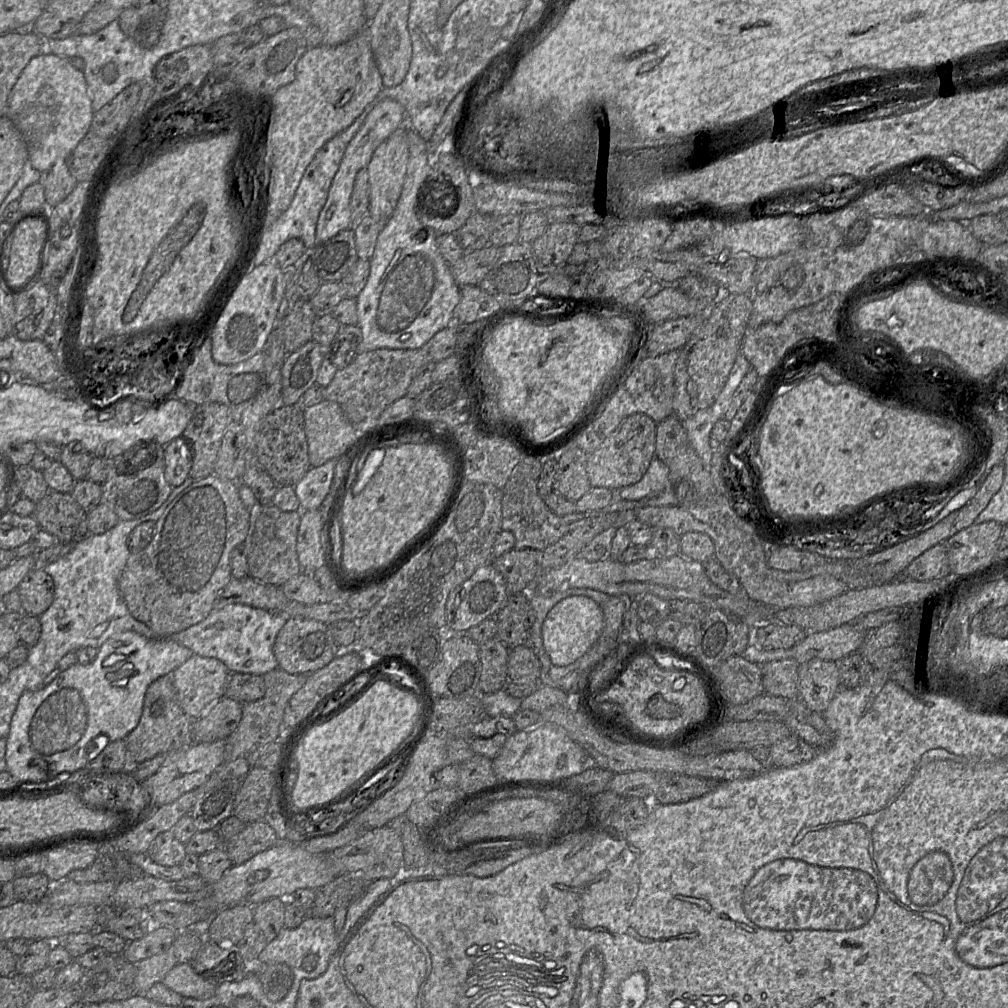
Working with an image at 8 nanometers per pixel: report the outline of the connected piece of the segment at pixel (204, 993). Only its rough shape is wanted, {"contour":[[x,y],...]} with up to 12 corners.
{"contour":[[189,963],[174,966],[162,981],[183,998],[205,1000],[217,984]]}

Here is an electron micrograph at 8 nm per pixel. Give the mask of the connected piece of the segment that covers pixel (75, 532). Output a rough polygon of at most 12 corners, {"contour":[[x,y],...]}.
{"contour":[[49,490],[33,516],[59,543],[89,534],[87,512],[71,493]]}

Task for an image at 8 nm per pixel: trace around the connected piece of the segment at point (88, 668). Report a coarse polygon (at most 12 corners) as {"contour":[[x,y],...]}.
{"contour":[[112,635],[20,696],[6,737],[18,783],[84,769],[124,740],[148,686],[193,654]]}

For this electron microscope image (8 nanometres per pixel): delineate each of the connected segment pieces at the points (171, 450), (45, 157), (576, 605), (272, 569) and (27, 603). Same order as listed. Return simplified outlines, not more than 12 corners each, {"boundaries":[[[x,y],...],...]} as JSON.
{"boundaries":[[[191,443],[164,446],[165,478],[172,488],[189,476]],[[40,54],[8,97],[34,169],[90,131],[83,71]],[[587,596],[559,601],[542,624],[555,666],[599,639],[603,611]],[[249,509],[248,574],[282,586],[303,572],[301,510]],[[32,569],[17,587],[22,611],[39,617],[54,598],[54,582]]]}

